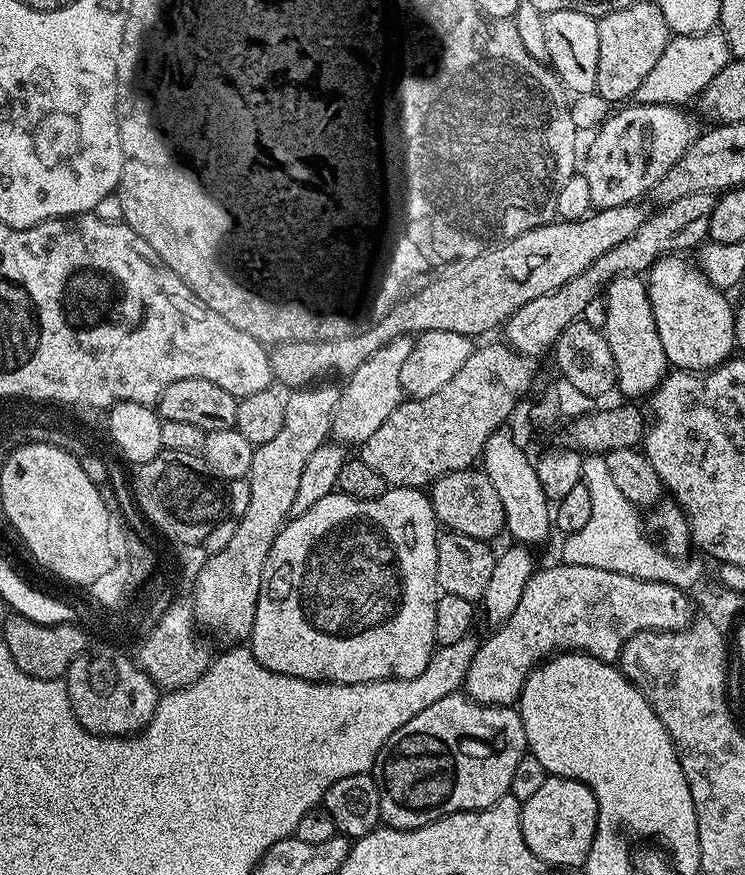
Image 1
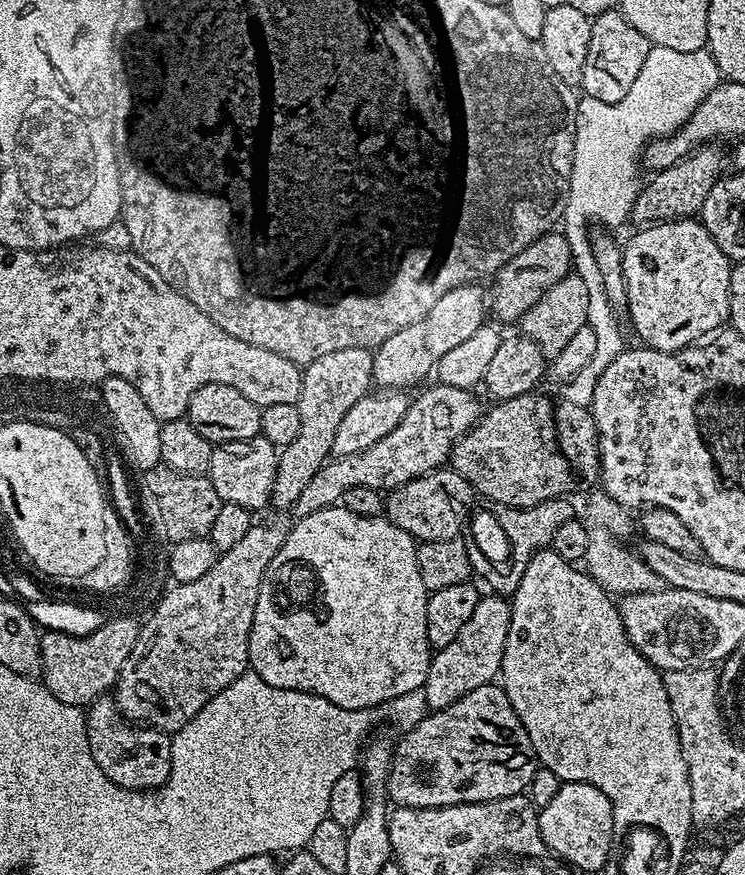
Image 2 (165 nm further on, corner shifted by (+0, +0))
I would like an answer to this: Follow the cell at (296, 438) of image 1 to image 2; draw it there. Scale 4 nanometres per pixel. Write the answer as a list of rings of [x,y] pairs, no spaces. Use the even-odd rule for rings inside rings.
[[[346,346],[346,350],[334,350],[330,354],[322,354],[322,358],[314,358],[314,362],[303,369],[302,390],[295,402],[302,427],[298,430],[298,438],[294,438],[294,442],[279,453],[270,501],[273,509],[291,509],[298,494],[302,494],[303,488],[310,483],[310,478],[314,478],[320,467],[328,463],[332,456],[334,434],[342,418],[346,418],[350,406],[369,395],[373,387],[372,357],[373,353],[367,348]]]

